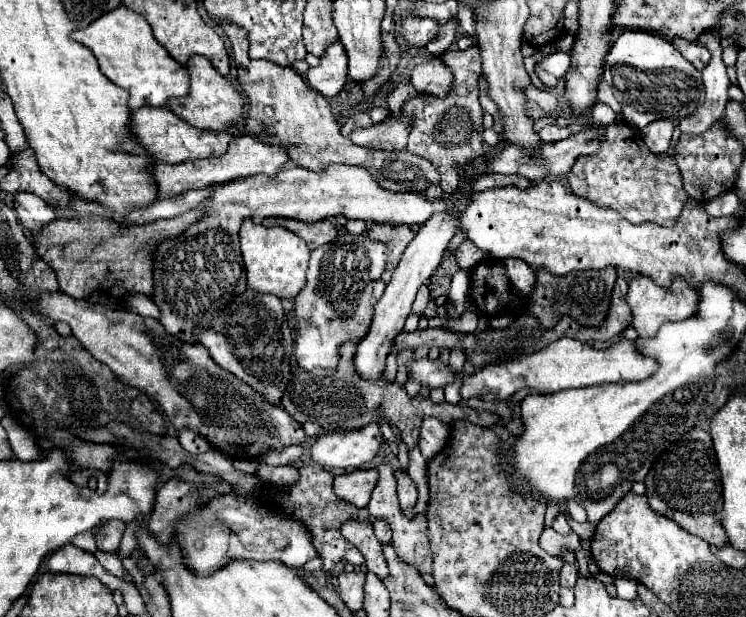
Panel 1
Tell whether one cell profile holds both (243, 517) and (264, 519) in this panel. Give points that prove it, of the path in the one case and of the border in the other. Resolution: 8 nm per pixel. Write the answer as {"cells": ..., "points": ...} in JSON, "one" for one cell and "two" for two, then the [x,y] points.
{"cells":"one","points":[[257,526]]}

